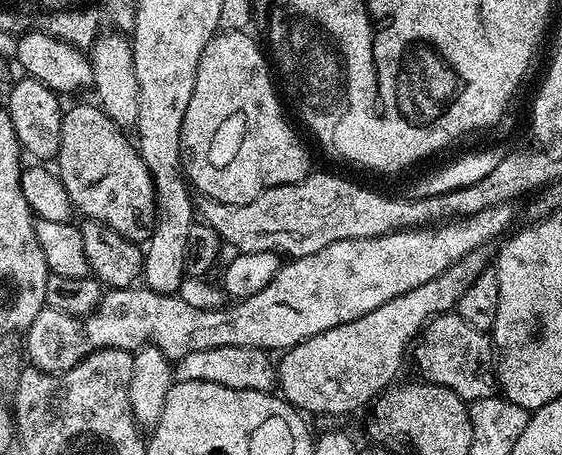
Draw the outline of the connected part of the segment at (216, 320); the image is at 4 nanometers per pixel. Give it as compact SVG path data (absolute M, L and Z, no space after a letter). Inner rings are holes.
M511 203L489 206L466 219L433 227L406 229L390 232L379 237L343 240L331 243L323 250L307 256L294 258L280 266L275 278L259 293L236 302L229 313L225 309L203 310L188 305L177 295L166 295L158 291L149 291L146 286L136 285L122 289L111 289L103 296L103 302L92 315L85 319L74 319L53 308L44 306L43 312L33 321L25 333L27 355L30 366L36 367L47 375L62 375L73 369L87 355L95 351L104 351L112 347L122 351L136 352L148 344L165 353L167 359L177 361L189 353L201 352L202 349L241 347L274 351L288 350L307 339L337 328L357 317L365 316L381 305L401 296L411 289L443 274L449 266L475 251L481 246L501 236L515 219L515 208Z

